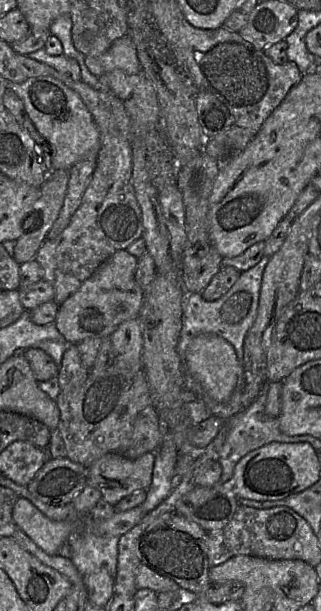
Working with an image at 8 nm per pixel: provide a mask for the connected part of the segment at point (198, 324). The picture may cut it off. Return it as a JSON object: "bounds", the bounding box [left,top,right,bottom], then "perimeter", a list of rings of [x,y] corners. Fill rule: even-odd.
{"bounds":[177,255,269,366],"perimeter":[[[264,255],[255,266],[242,271],[229,291],[217,300],[207,301],[199,292],[187,294],[182,308],[182,328],[177,344],[177,351],[184,364],[190,341],[201,333],[213,333],[226,339],[235,348],[238,363],[243,366],[244,340],[257,315],[263,272],[269,259],[269,256]]]}

